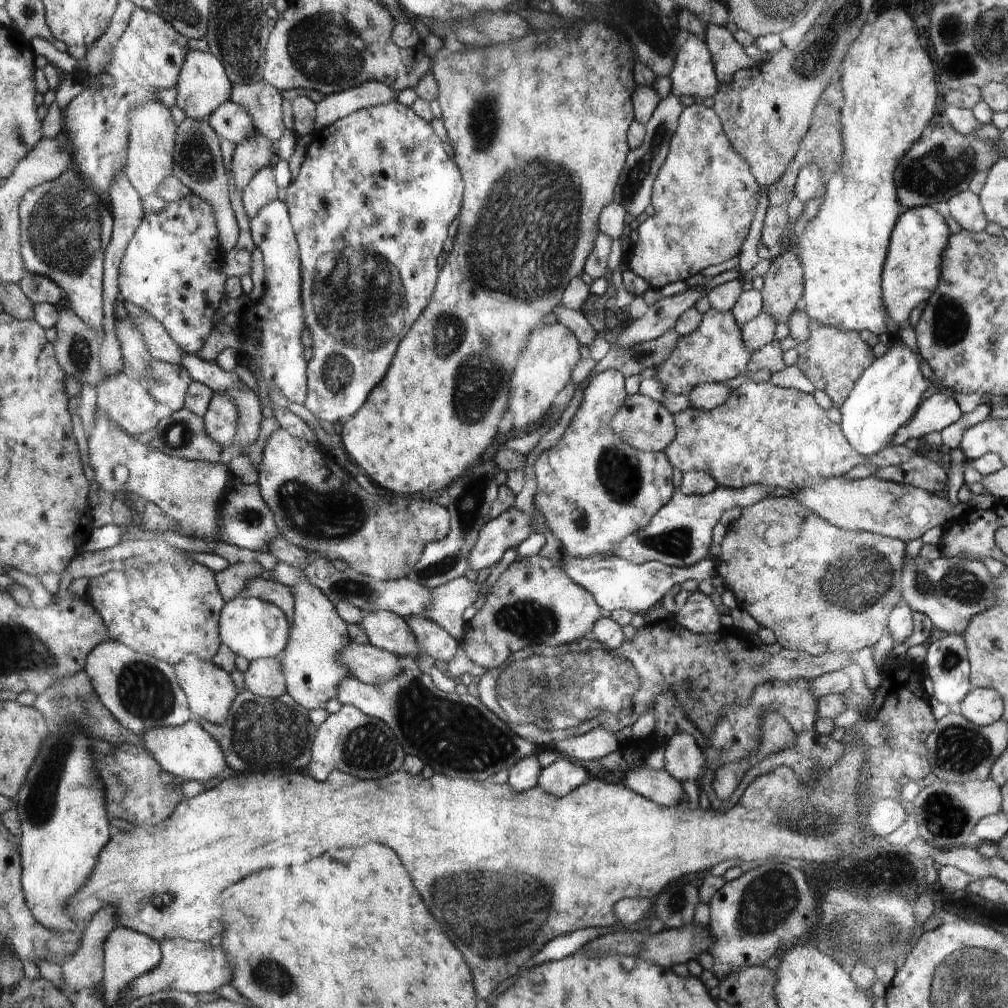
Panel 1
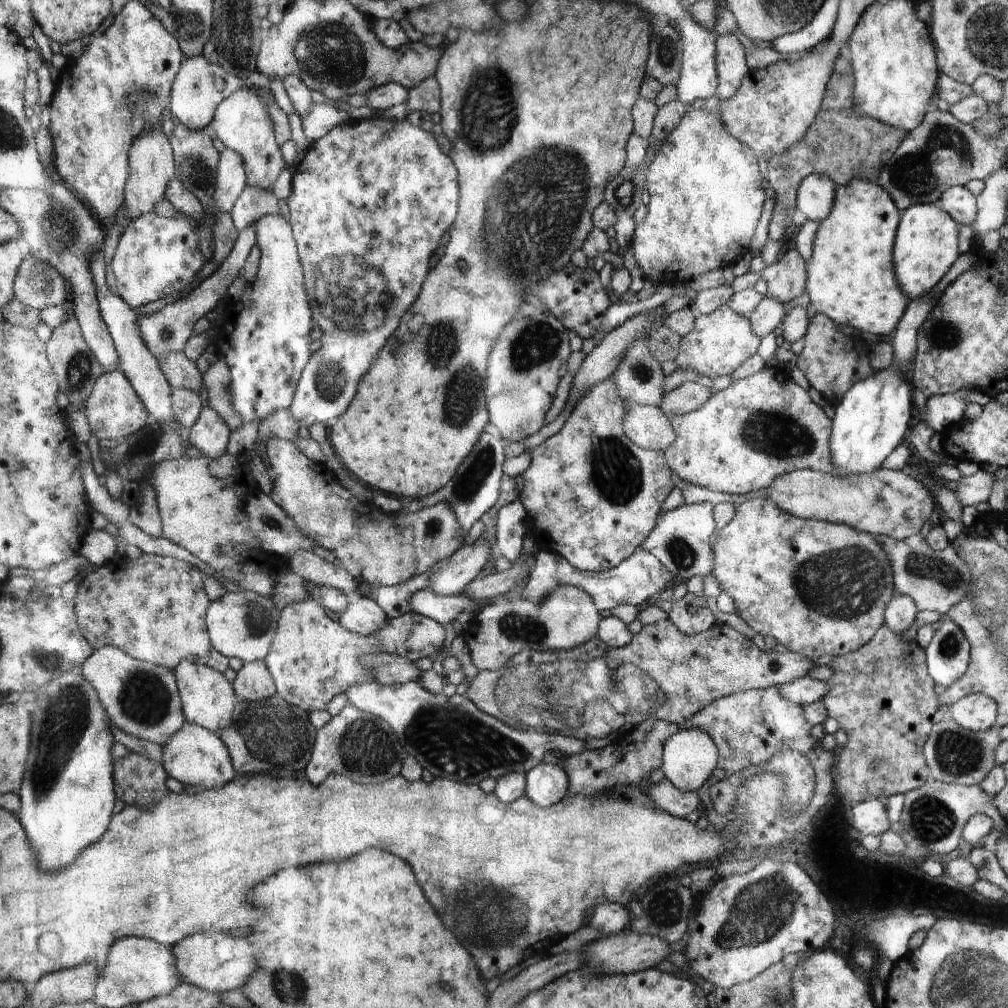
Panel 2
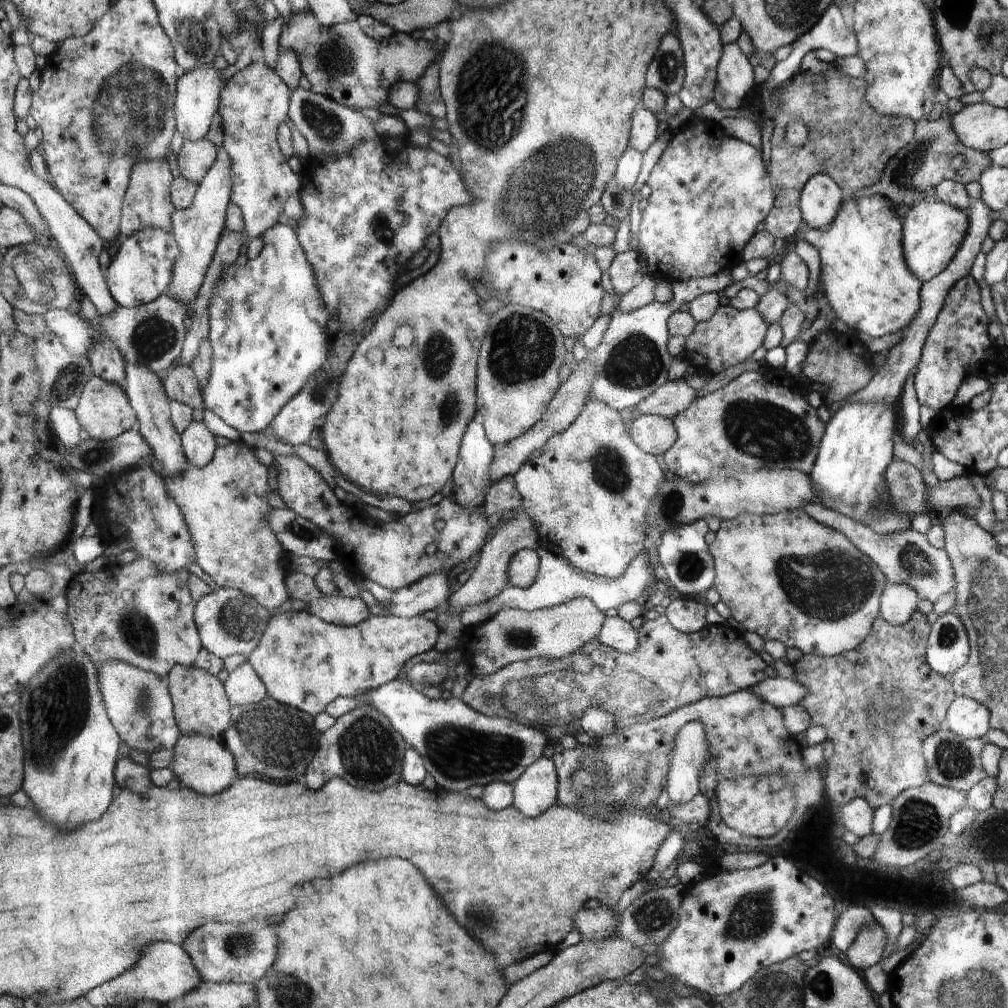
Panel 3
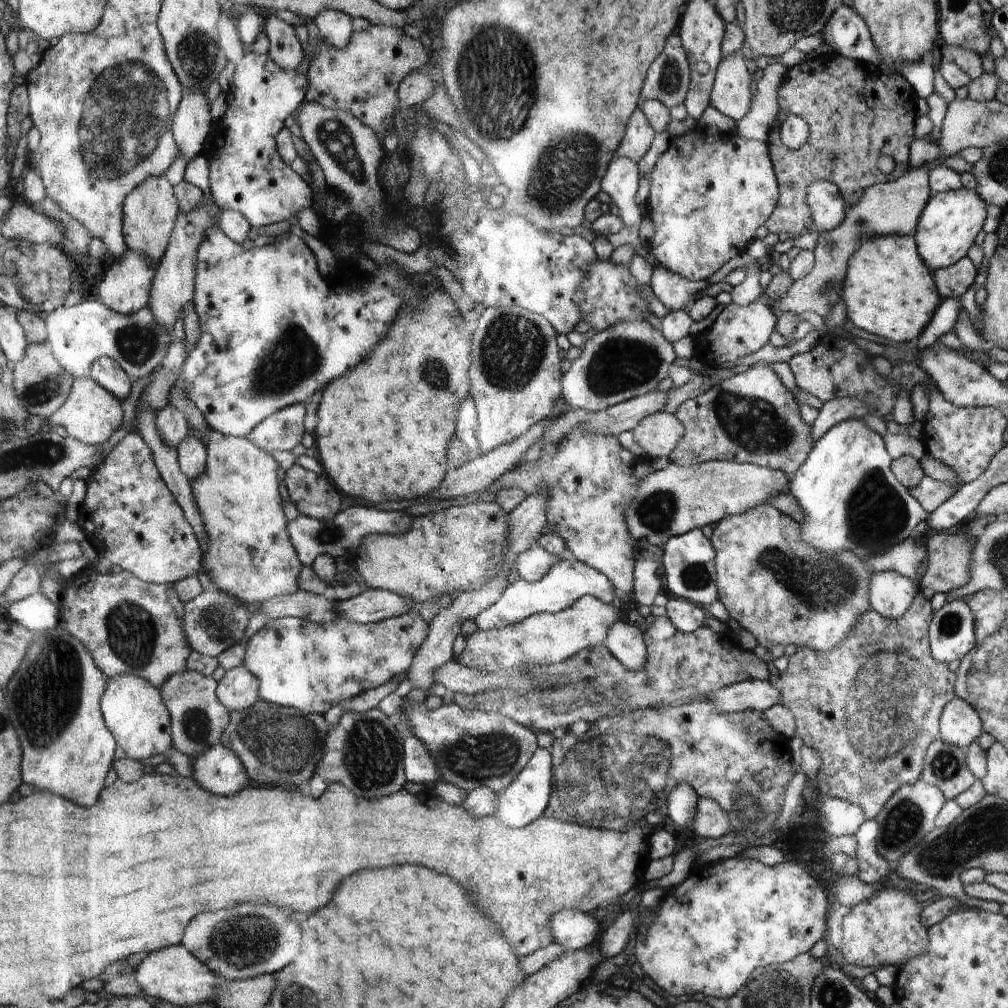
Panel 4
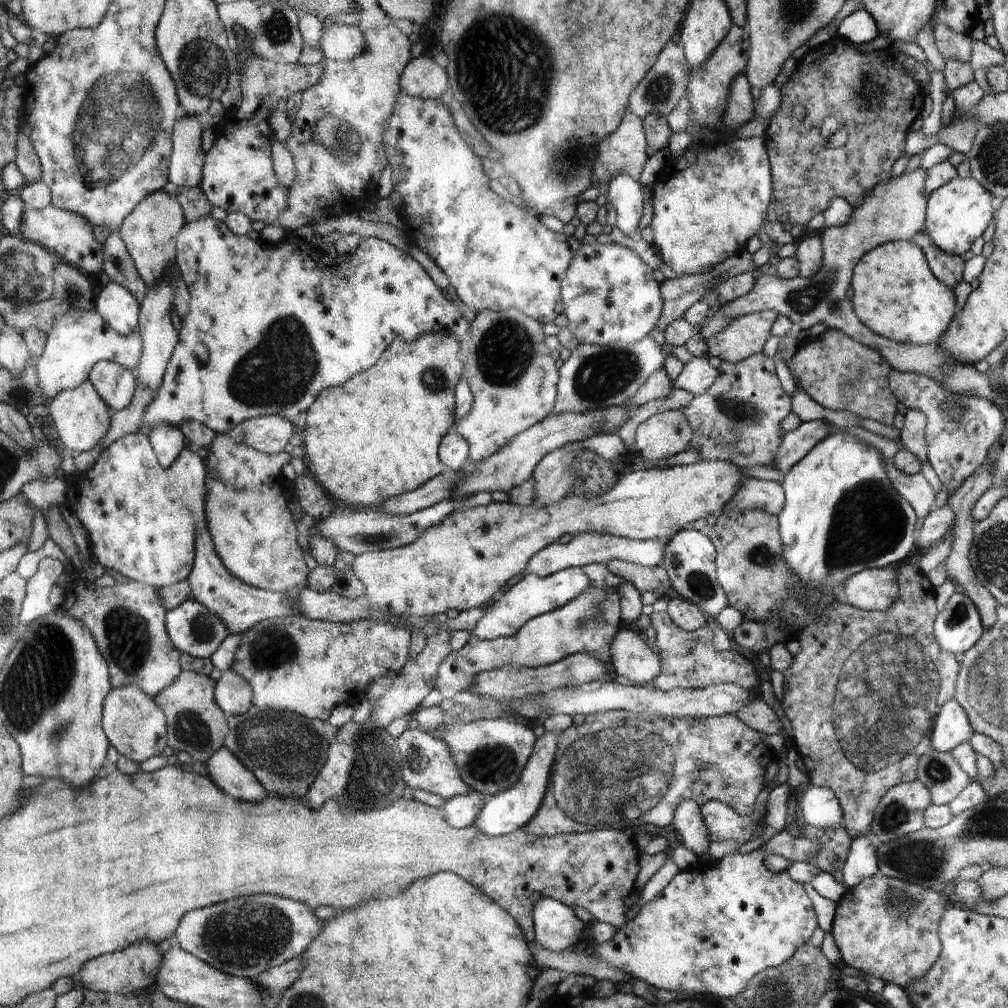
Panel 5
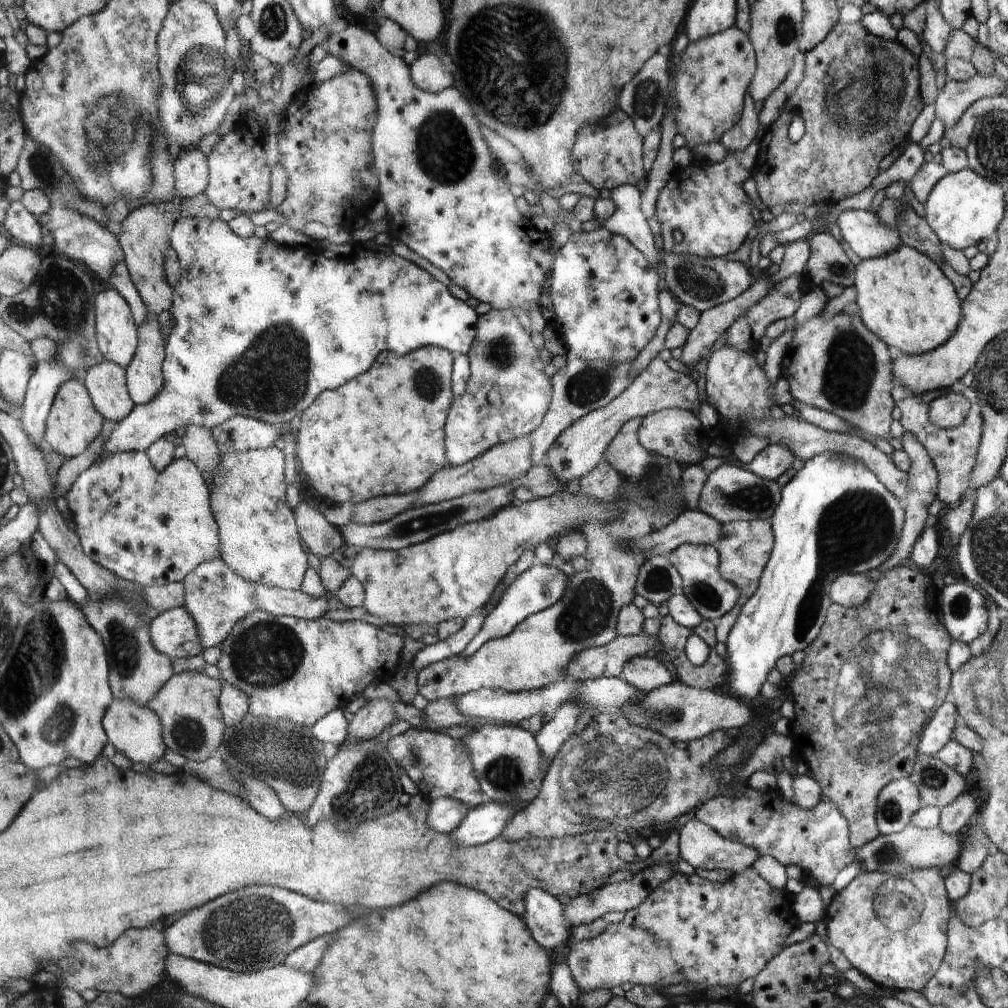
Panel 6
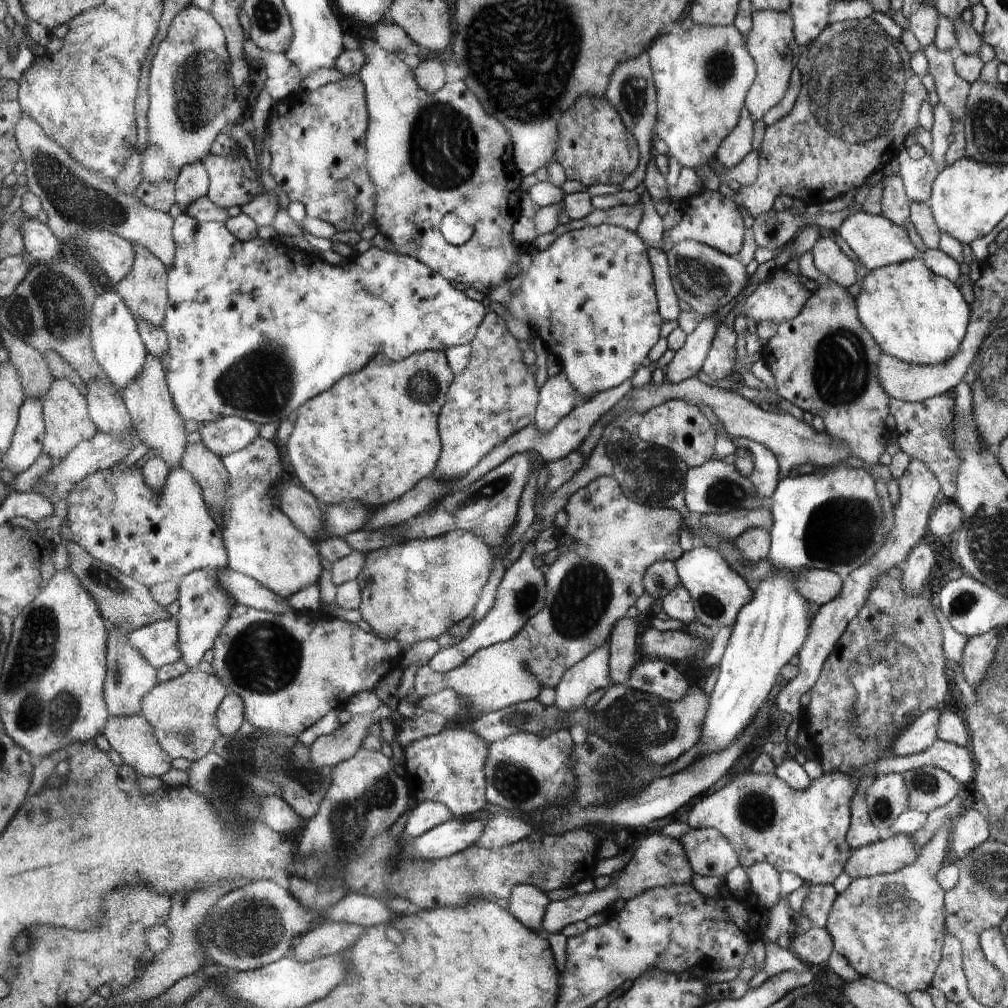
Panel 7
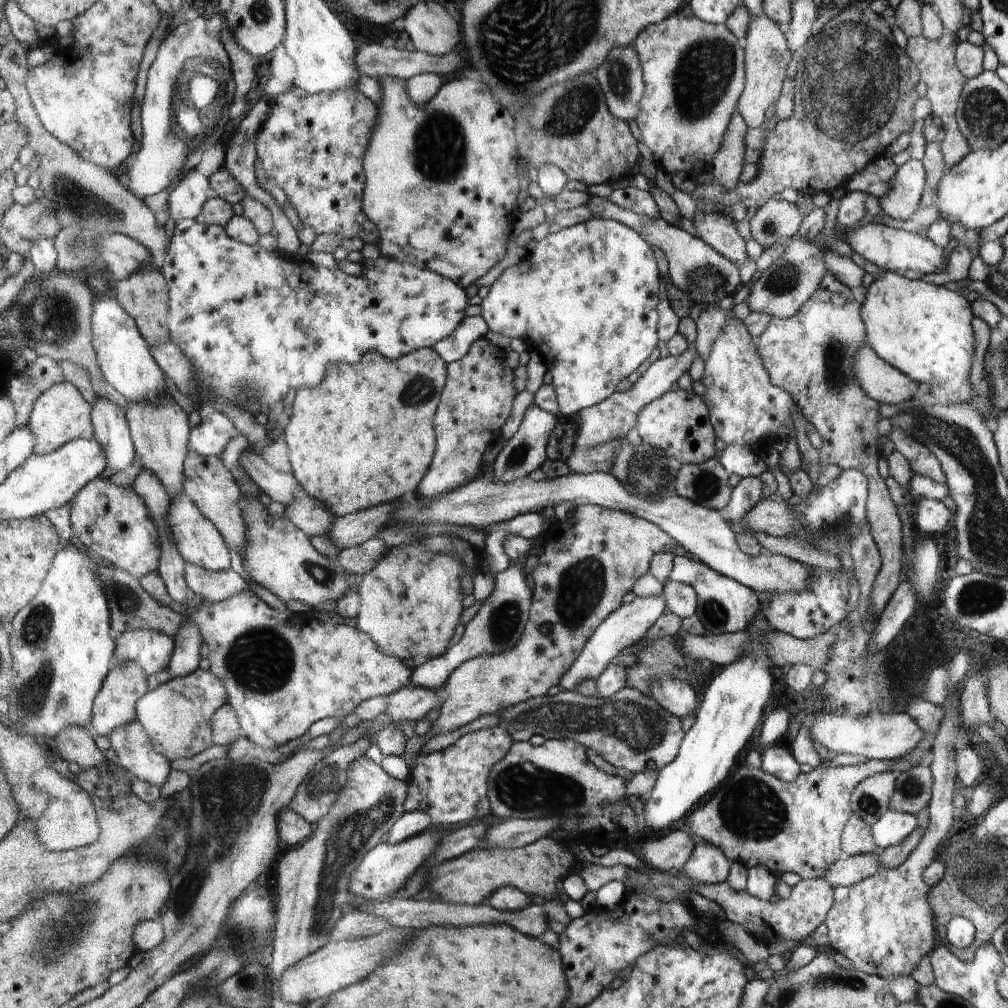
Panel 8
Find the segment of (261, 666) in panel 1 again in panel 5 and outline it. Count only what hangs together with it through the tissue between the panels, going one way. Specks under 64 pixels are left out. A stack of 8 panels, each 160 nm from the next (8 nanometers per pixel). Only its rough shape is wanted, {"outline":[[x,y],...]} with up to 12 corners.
{"outline":[[234,669],[221,672],[218,706],[227,716],[253,706],[253,687]]}

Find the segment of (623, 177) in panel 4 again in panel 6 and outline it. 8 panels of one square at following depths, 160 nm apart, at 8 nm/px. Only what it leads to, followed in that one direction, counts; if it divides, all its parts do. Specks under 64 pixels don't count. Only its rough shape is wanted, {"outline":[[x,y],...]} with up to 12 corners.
{"outline":[[636,185],[611,190],[603,228],[625,236],[657,267],[658,251]]}

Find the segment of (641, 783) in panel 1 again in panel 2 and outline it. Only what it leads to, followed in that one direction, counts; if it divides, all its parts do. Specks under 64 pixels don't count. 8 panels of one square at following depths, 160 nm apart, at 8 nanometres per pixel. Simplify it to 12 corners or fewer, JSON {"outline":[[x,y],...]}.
{"outline":[[666,777],[645,793],[658,810],[684,818],[702,809],[697,791],[684,792]]}

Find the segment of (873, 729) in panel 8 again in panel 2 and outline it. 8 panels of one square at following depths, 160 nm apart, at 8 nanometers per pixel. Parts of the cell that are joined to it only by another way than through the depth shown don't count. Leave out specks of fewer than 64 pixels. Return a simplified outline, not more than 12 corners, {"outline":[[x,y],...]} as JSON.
{"outline":[[970,693],[947,717],[971,731],[995,726],[997,704]]}

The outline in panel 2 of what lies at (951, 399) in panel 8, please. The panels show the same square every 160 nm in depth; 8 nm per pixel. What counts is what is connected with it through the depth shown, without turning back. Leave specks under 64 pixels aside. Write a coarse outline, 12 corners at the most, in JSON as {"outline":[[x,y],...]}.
{"outline":[[871,179],[838,185],[807,263],[808,314],[876,336],[910,298],[900,212]]}

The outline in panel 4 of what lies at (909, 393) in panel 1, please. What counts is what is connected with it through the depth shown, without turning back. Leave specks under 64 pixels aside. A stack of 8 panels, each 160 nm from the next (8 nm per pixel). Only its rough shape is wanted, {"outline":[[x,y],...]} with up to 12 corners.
{"outline":[[863,419],[829,428],[789,493],[801,537],[868,557],[930,513]]}

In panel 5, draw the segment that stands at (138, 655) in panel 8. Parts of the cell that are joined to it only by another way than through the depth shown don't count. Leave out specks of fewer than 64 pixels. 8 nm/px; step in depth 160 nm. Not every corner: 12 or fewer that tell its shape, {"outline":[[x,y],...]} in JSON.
{"outline":[[188,599],[165,616],[182,652],[210,659],[230,634]]}

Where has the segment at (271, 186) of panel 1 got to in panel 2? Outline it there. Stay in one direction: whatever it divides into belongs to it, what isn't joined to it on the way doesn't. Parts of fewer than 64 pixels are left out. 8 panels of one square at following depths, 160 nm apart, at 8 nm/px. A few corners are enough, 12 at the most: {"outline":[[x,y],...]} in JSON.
{"outline":[[252,185],[230,211],[239,231],[279,214],[273,191]]}

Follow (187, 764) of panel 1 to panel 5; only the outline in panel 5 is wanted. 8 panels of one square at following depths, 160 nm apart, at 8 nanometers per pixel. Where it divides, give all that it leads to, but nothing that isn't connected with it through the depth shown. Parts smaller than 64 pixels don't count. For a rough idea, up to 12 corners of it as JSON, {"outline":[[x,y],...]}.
{"outline":[[225,746],[205,761],[210,780],[238,800],[268,794]]}

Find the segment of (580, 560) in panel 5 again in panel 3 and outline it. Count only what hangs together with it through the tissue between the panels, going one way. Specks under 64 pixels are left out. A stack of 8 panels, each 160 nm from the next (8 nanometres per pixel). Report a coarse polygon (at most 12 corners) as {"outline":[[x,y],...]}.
{"outline":[[535,549],[513,554],[507,584],[532,586],[539,567]]}

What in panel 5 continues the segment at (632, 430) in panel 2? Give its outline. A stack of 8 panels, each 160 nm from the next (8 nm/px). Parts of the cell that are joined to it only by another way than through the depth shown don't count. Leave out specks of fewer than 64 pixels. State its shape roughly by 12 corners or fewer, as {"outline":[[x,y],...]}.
{"outline":[[682,410],[640,423],[634,452],[662,460],[692,444]]}

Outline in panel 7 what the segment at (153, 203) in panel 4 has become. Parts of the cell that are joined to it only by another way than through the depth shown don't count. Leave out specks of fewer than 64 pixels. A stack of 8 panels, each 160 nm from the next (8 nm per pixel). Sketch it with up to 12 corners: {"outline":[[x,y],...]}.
{"outline":[[145,246],[116,290],[136,320],[164,324],[168,268]]}

